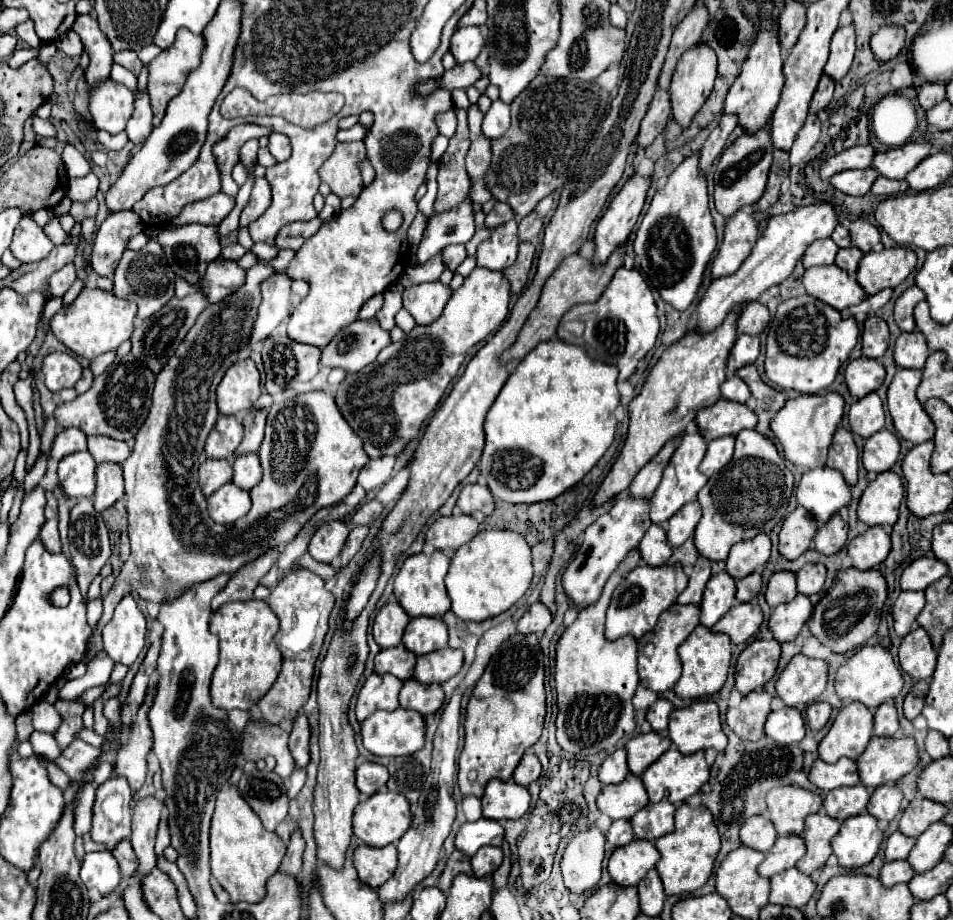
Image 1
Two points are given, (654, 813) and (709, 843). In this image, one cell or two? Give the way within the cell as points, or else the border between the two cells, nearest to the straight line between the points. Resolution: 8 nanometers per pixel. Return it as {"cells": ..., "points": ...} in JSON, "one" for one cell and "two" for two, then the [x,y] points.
{"cells":"two","points":[[654,843],[661,836],[670,834],[675,830],[674,815],[677,805]]}

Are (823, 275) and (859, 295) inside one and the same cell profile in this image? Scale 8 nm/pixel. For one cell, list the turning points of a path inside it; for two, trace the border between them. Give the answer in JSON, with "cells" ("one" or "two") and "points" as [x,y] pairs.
{"cells":"one","points":[[855,296]]}

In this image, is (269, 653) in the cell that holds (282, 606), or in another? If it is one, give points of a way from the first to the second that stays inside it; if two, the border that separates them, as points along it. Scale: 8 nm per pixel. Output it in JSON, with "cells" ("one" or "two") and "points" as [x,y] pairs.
{"cells":"two","points":[[257,704],[271,689],[282,668],[282,654],[276,643],[280,622],[267,601]]}

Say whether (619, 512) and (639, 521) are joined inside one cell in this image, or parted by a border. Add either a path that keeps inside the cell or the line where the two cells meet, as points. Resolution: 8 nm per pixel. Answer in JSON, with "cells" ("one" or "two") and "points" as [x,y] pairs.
{"cells":"one","points":[[627,505]]}

